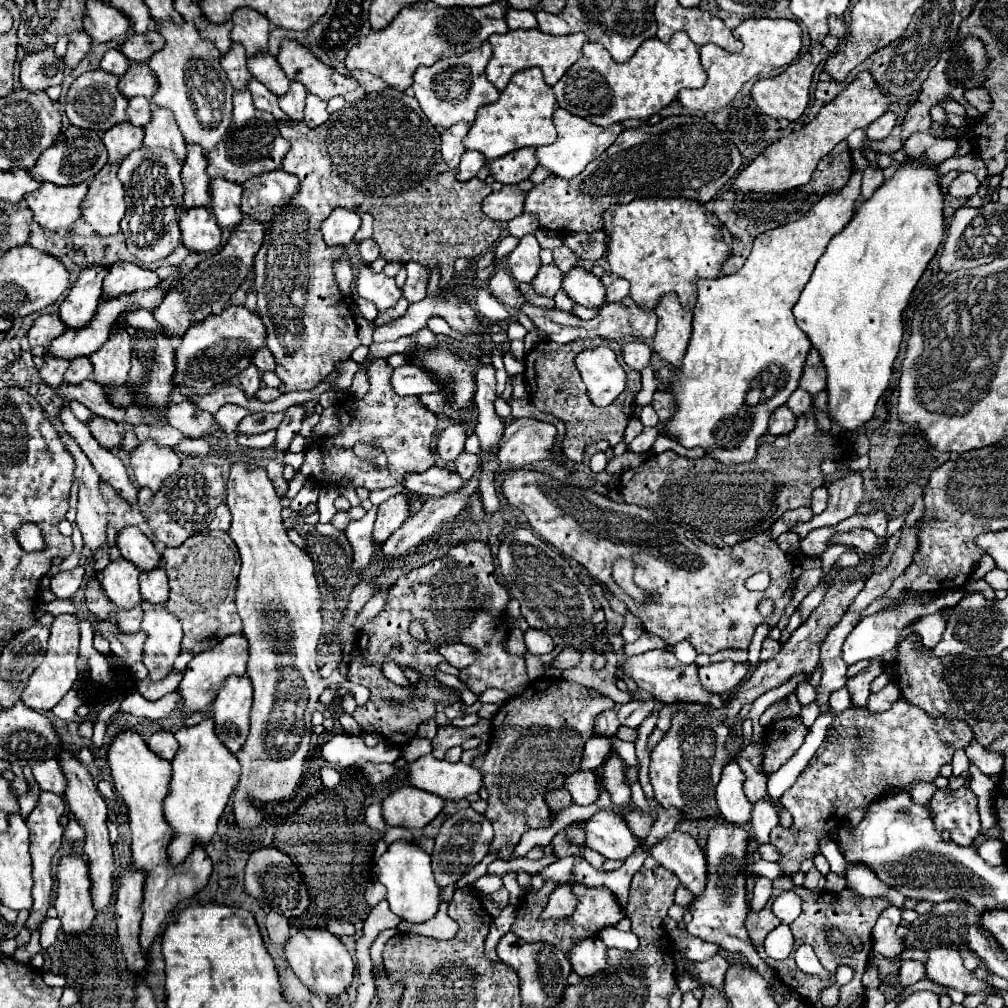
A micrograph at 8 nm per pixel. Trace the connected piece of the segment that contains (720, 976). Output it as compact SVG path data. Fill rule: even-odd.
M714 955L712 959L706 959L704 963L688 963L688 969L690 973L700 979L702 985L710 983L714 987L724 987L724 975L726 975L726 969L728 969L728 961L722 957L722 955Z

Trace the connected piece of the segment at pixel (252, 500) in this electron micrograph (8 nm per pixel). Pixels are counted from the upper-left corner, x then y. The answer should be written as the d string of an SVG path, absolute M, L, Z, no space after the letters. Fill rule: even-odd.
M250 457L236 459L230 469L228 479L228 507L232 513L230 537L234 539L240 553L240 575L236 587L236 607L242 619L242 633L250 643L250 661L248 677L254 685L254 707L252 707L252 725L246 739L246 745L238 751L238 761L242 765L242 775L234 791L234 815L236 823L242 829L252 829L262 821L262 805L282 799L290 799L296 785L302 777L302 767L310 751L310 717L316 709L316 699L328 687L328 681L320 677L316 665L316 645L322 635L322 597L320 587L314 575L314 563L300 547L296 547L284 525L282 525L282 505L280 499L266 477L264 469L248 473Z

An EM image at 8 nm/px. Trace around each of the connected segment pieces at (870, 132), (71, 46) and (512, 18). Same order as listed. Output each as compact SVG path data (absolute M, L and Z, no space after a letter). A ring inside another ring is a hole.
M886 111L882 117L878 117L874 123L866 127L866 135L870 139L884 139L894 129L894 125L896 125L896 115Z
M72 31L70 43L68 43L68 51L64 55L64 65L68 69L74 69L80 63L80 59L88 53L90 43L92 43L92 39L88 39L88 33L84 33L84 31Z
M508 9L506 23L508 23L510 29L536 29L536 27L538 27L534 11L516 11L516 9Z

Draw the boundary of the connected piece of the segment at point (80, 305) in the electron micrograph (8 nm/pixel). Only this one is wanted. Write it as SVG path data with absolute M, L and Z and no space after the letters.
M90 265L80 271L74 287L60 305L60 319L66 327L78 329L90 323L102 295L102 279L106 273L108 267L102 269L102 265Z

